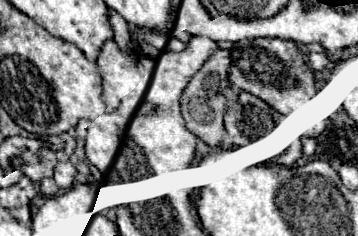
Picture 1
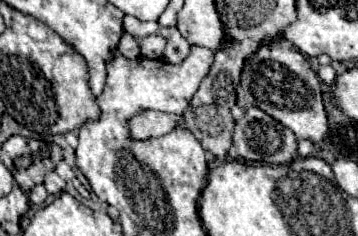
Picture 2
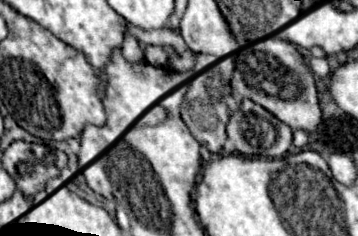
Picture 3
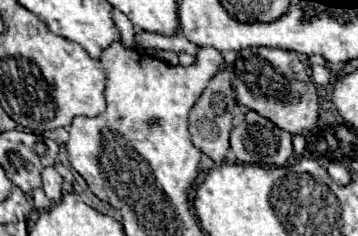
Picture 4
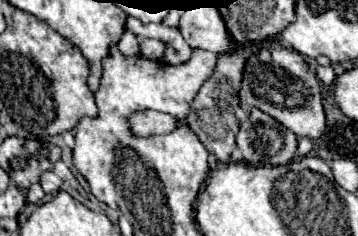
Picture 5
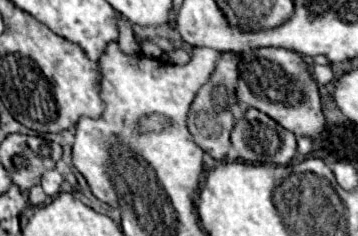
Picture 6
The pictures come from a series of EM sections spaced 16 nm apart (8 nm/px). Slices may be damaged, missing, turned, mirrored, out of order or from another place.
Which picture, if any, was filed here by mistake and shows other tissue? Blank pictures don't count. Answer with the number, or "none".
none

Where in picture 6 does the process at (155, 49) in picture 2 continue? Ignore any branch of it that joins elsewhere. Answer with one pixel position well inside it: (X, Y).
(148, 48)

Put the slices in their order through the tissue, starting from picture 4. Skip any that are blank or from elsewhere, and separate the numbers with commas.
4, 1, 6, 3, 5, 2

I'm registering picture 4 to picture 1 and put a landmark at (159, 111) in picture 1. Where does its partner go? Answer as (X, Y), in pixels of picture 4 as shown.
(166, 125)

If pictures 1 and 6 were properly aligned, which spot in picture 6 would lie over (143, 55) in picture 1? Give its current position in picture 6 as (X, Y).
(145, 55)

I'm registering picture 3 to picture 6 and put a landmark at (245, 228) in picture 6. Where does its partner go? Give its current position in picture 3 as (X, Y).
(242, 223)

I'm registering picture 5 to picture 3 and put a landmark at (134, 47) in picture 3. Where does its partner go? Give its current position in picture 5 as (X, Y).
(131, 40)

